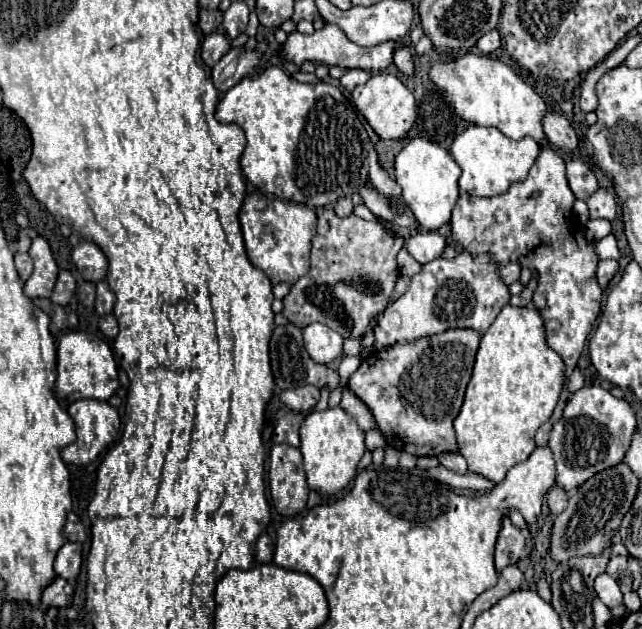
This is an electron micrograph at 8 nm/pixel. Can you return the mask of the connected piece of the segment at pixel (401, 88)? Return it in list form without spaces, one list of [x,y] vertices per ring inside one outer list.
[[[390,73],[372,75],[364,85],[358,85],[352,91],[352,99],[357,111],[364,115],[364,119],[380,139],[400,139],[410,131],[410,127],[416,121],[414,95],[396,75],[390,75]]]

